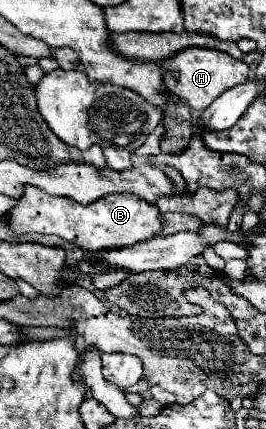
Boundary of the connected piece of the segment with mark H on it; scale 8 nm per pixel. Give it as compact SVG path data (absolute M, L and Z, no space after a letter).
M195 46L179 50L177 54L159 60L159 64L163 70L165 88L195 110L205 110L205 106L209 106L217 96L221 96L225 90L237 84L243 84L249 76L249 68L243 60L235 60L233 56L219 50L195 48Z

